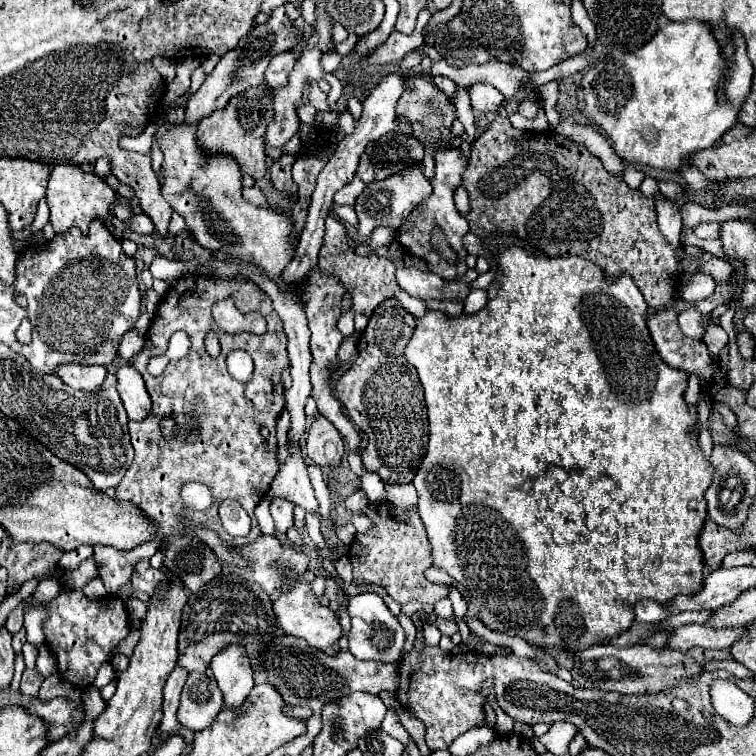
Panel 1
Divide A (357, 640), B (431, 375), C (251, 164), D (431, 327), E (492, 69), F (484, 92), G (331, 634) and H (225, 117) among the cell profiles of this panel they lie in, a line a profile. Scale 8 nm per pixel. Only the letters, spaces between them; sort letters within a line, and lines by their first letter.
A
B D
C H
E
F
G

